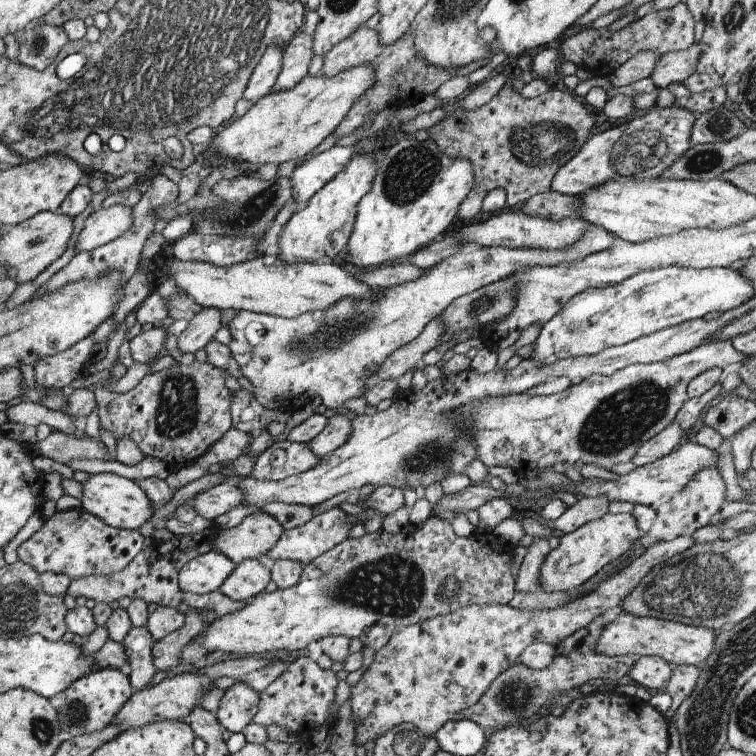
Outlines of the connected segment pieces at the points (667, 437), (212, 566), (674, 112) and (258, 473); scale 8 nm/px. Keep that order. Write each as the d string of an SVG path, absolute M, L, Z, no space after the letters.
M676 422L667 426L662 432L653 436L647 443L642 444L632 457L636 467L654 462L667 454L670 454L676 447L680 446L686 439L686 432Z
M214 549L190 559L179 572L179 586L183 592L208 594L218 590L234 572L236 563Z
M654 105L650 112L622 122L593 135L571 159L556 171L551 188L560 194L576 197L608 181L660 177L674 161L690 148L691 132L696 122L693 111L672 105Z
M286 439L272 443L260 454L250 475L257 479L277 481L309 471L320 461L307 443L295 443Z

